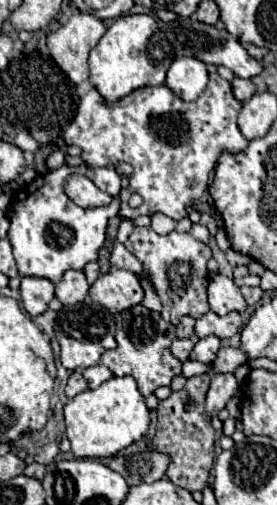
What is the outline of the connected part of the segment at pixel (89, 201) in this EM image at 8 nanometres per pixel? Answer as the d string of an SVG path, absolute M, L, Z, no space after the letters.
M71 175L67 179L65 191L71 201L75 201L81 207L101 207L111 203L111 195L95 187L95 183L85 175Z

